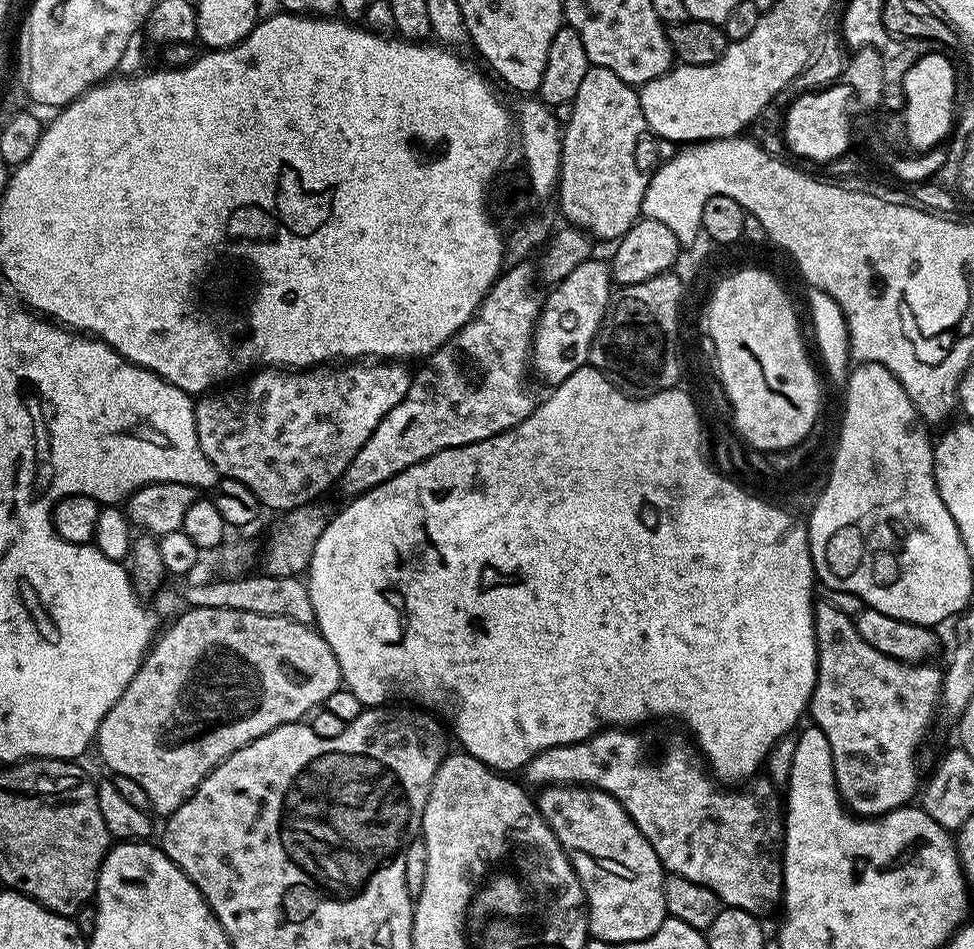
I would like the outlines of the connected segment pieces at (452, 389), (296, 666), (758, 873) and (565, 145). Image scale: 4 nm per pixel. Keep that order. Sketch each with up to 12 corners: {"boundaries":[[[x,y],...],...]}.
{"boundaries":[[[509,267],[338,481],[355,498],[532,413],[537,269]],[[189,607],[94,741],[167,818],[342,688],[315,627]],[[683,731],[539,752],[535,786],[610,794],[665,873],[764,918],[782,796],[717,783]],[[589,67],[559,211],[597,241],[641,219],[658,164],[639,91]]]}

